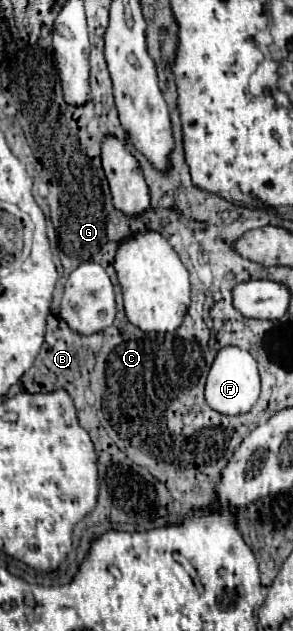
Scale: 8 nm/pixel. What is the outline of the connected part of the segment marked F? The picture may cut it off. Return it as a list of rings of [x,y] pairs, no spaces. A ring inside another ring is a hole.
[[[223,347],[217,353],[211,371],[207,375],[207,383],[205,383],[207,405],[223,415],[243,415],[251,411],[255,401],[259,399],[259,389],[261,389],[261,381],[259,381],[257,361],[253,359],[253,355],[239,347]]]

